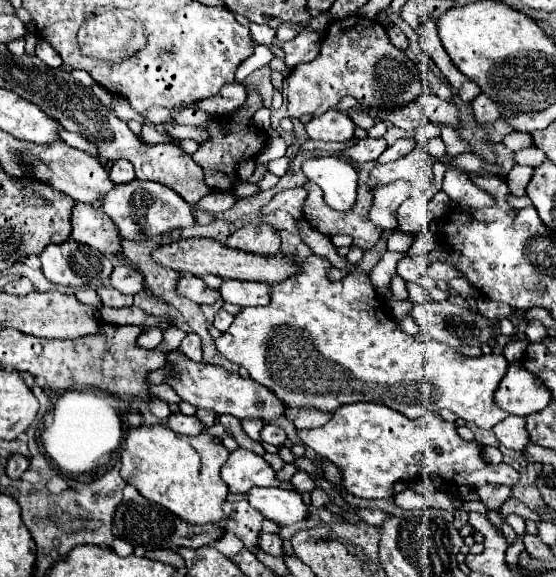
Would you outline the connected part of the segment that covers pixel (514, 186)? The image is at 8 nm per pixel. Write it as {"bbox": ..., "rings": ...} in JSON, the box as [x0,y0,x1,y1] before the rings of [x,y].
{"bbox":[506,164,534,196],"rings":[[[514,164],[514,168],[508,172],[506,176],[506,182],[508,182],[508,188],[514,196],[524,196],[526,194],[526,186],[530,182],[534,174],[534,168],[532,166],[522,166],[522,164]]]}

